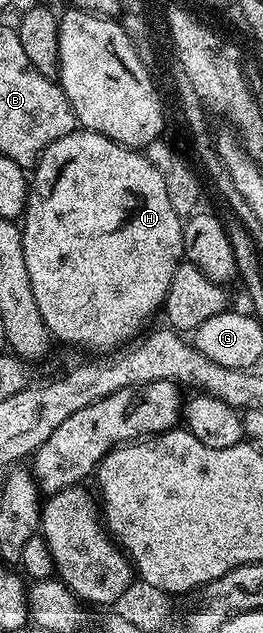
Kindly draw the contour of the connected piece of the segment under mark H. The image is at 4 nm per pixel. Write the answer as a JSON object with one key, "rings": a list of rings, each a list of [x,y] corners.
{"rings":[[[77,128],[57,142],[52,142],[43,152],[30,178],[27,206],[21,219],[23,253],[26,270],[30,272],[31,290],[38,303],[39,313],[49,333],[64,342],[70,342],[99,353],[115,351],[133,341],[144,329],[152,314],[158,312],[166,299],[172,276],[183,261],[183,219],[177,214],[166,195],[162,174],[158,173],[148,156],[137,149],[116,143],[96,131]]]}

